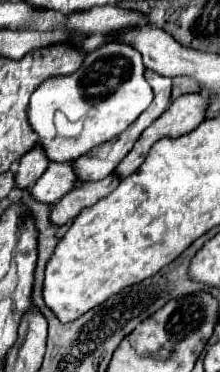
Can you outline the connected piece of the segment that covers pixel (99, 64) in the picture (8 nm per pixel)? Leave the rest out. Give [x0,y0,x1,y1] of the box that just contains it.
[27,42,153,162]

